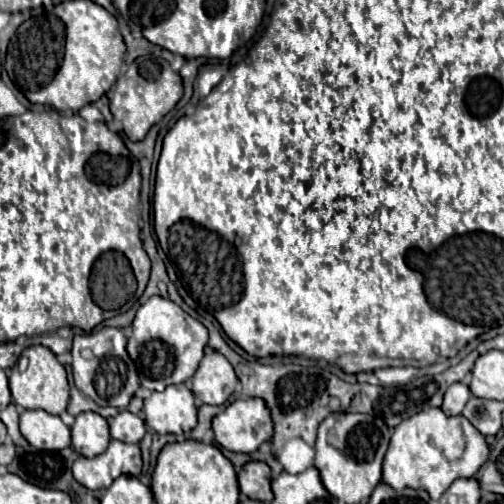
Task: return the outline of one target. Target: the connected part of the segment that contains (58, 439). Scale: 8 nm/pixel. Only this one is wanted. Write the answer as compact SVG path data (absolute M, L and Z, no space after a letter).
M43 409L21 411L21 433L39 451L59 451L71 445L71 431L59 415Z

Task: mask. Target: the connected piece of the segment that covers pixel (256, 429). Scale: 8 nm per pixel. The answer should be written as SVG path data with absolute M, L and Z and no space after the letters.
M237 399L213 419L215 441L239 453L253 453L273 437L265 399Z

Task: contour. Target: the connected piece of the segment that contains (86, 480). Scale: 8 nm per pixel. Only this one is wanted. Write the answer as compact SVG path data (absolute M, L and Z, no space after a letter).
M111 439L105 453L87 459L79 457L73 463L73 477L87 489L107 489L119 475L139 475L143 467L139 445Z

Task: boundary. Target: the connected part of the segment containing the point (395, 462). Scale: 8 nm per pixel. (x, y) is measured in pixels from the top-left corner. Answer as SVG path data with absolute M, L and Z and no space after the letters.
M431 407L395 427L383 461L383 481L397 491L405 487L422 489L431 499L439 499L455 479L475 477L487 457L487 441L469 419L463 415L447 417L439 407Z

